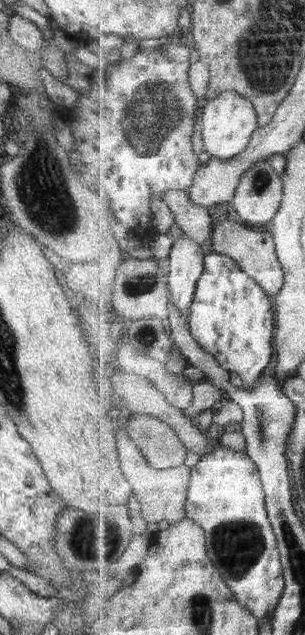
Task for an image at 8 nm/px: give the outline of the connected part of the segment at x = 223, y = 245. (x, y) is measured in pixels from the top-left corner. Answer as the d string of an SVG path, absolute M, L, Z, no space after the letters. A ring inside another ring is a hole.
M222 221L214 229L213 251L222 255L229 255L252 279L257 280L268 295L276 295L285 285L285 271L277 254L275 239L272 232L253 231L247 229L243 221Z

